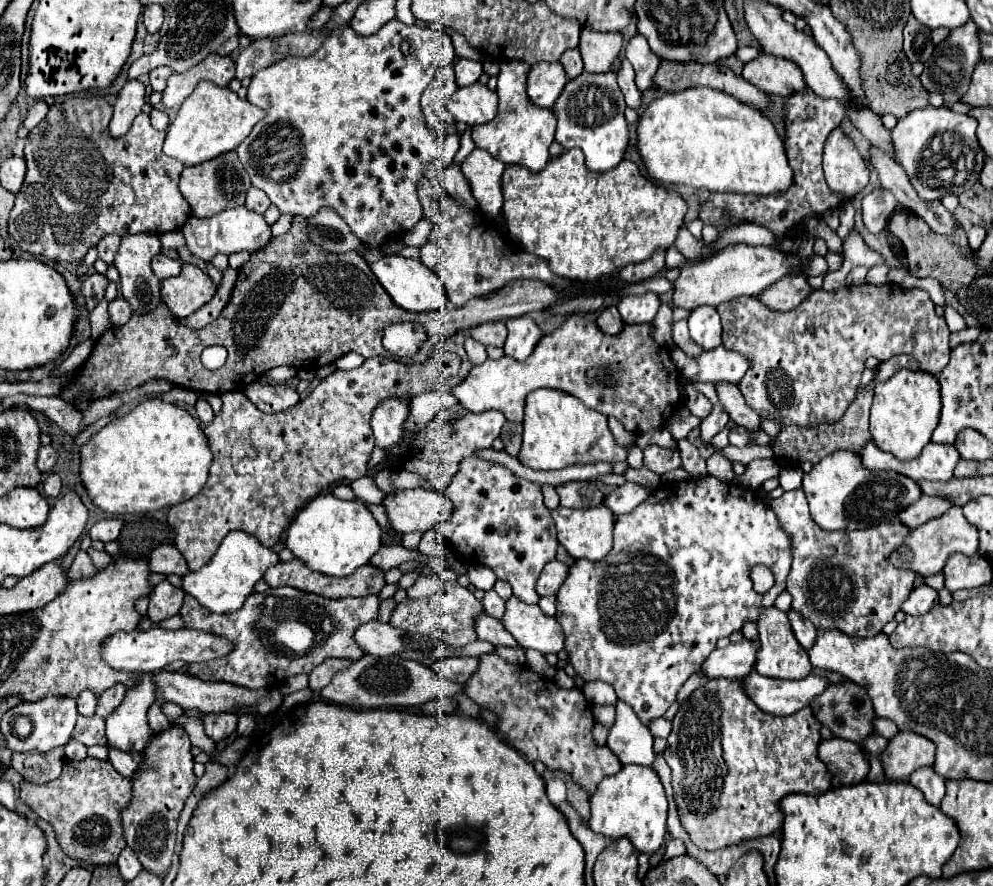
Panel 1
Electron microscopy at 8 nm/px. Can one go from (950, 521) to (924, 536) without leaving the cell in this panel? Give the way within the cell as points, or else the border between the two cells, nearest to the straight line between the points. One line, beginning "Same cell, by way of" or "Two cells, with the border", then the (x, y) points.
Same cell, by way of (937, 524)

